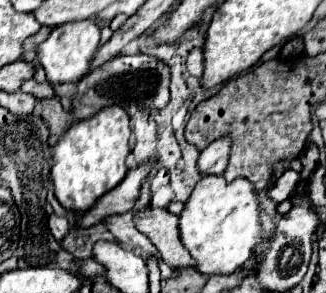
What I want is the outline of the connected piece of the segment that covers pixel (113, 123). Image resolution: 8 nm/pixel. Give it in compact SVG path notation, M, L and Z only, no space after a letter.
M109 106L91 118L75 122L53 146L51 178L55 196L67 210L89 210L105 192L113 190L127 174L125 160L129 154L131 124L129 114L121 106Z

